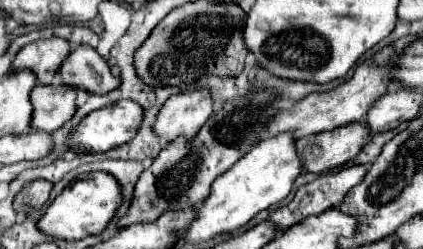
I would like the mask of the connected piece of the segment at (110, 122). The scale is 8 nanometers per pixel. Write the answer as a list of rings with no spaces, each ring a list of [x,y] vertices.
[[[118,101],[110,107],[104,107],[104,109],[98,109],[98,111],[92,111],[90,115],[86,115],[68,135],[68,147],[80,155],[84,153],[102,153],[102,151],[108,151],[112,147],[118,147],[118,145],[124,145],[128,143],[138,127],[142,123],[142,107],[138,107],[134,101]]]

